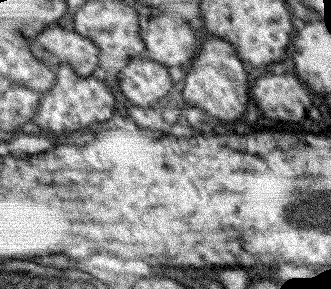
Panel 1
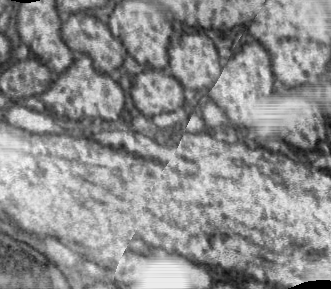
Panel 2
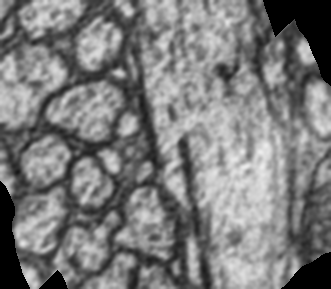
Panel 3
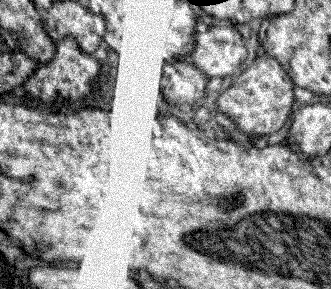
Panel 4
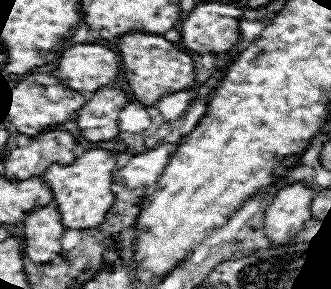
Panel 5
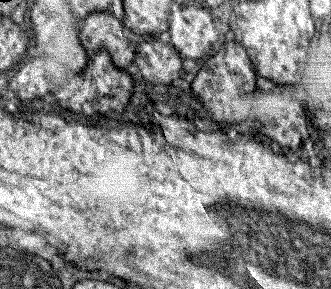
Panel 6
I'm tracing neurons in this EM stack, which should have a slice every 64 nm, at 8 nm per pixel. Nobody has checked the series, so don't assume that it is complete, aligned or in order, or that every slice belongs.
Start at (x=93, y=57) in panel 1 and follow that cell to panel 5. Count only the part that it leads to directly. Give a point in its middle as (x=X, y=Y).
(x=54, y=145)

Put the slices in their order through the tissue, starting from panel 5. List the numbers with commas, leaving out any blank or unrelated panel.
5, 3, 2, 1, 6, 4

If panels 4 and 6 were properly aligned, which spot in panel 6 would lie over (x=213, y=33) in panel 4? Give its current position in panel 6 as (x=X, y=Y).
(x=184, y=13)

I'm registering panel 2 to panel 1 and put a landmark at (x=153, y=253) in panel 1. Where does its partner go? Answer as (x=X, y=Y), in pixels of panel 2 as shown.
(x=110, y=259)

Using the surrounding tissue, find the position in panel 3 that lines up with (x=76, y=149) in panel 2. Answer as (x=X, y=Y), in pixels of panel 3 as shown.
(x=200, y=212)

